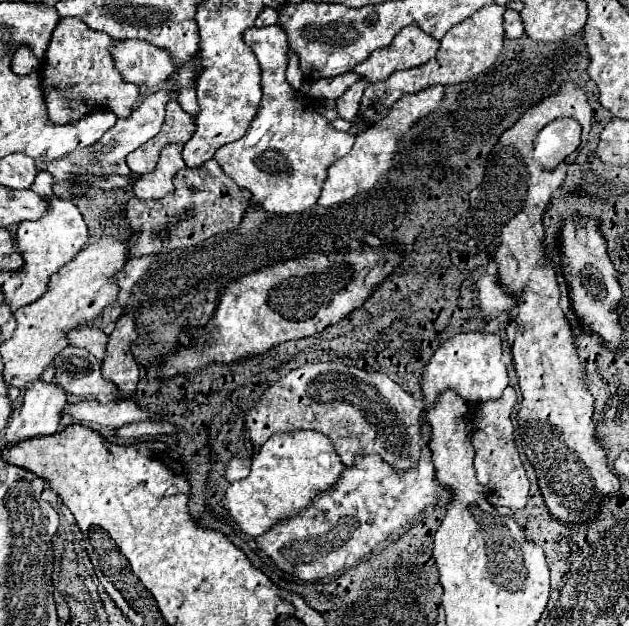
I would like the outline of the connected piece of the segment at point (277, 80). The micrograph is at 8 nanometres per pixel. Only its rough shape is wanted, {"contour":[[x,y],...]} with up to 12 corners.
{"contour":[[278,24],[246,30],[264,94],[214,160],[266,212],[316,204],[354,136],[284,76]]}

